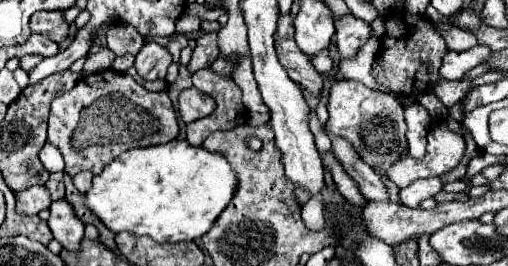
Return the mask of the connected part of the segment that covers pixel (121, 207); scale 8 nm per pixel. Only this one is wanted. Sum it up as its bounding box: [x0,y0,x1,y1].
[85,138,235,244]

